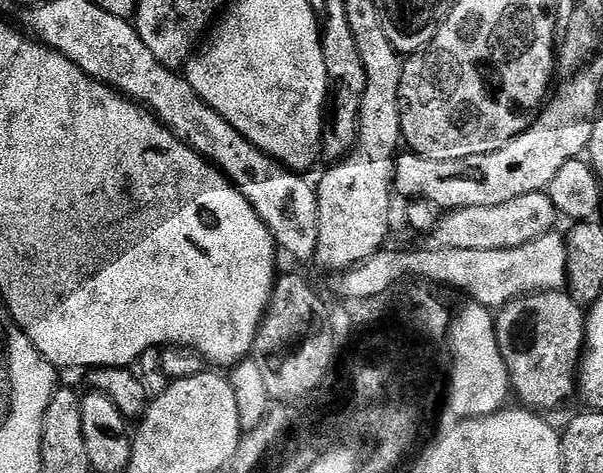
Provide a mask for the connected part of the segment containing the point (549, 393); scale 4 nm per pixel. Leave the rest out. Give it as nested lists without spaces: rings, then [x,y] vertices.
[[[530,292],[496,311],[497,343],[507,364],[512,393],[522,407],[546,412],[574,397],[579,382],[579,355],[585,341],[586,311],[568,292]]]

